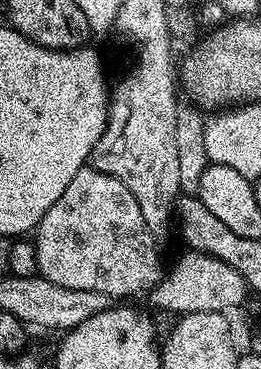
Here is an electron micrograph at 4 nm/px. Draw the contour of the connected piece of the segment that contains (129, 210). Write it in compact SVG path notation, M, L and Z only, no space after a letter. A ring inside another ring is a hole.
M91 167L80 169L78 175L74 175L74 179L70 179L70 187L66 187L66 191L62 191L62 195L58 195L58 203L54 203L54 207L50 207L50 211L46 211L46 215L42 215L39 225L34 230L34 244L39 276L46 278L50 283L58 283L58 287L68 287L70 291L102 291L102 295L106 295L109 299L132 299L128 297L136 297L139 293L140 296L147 294L149 289L153 289L160 282L162 276L160 253L156 250L158 241L142 219L142 207L138 207L138 199L134 199L134 195L126 187L126 183Z

